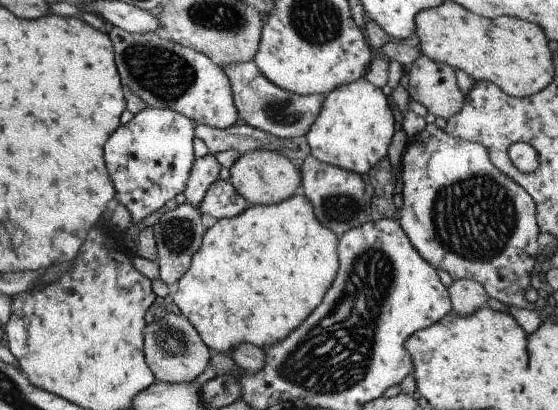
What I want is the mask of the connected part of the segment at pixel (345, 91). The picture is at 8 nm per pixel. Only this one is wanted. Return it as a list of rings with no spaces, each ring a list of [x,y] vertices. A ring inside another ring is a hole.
[[[364,76],[325,95],[320,112],[305,137],[314,158],[362,175],[387,156],[397,118],[382,89]]]

